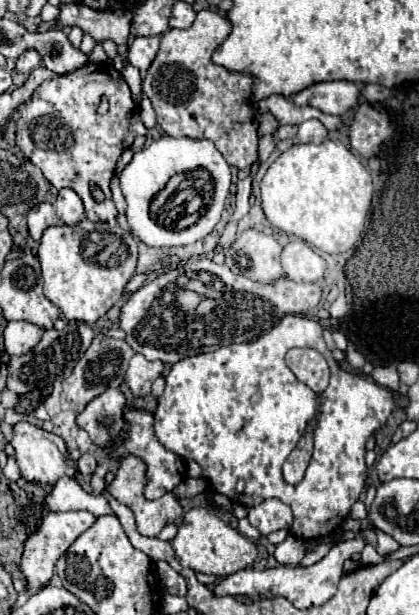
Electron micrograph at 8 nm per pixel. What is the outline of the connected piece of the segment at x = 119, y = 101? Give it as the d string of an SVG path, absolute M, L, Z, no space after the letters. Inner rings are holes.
M84 64L80 68L76 68L74 72L62 74L60 78L42 82L32 98L28 102L24 102L18 108L18 122L16 122L16 144L18 148L24 152L24 156L36 164L44 178L54 186L54 188L72 188L74 192L78 192L78 196L84 202L86 208L86 218L92 222L110 222L116 218L116 206L112 200L112 192L110 192L110 180L114 176L114 168L116 168L116 160L120 158L120 154L132 146L134 138L138 134L146 134L148 130L144 128L142 120L140 120L140 108L138 104L132 100L130 96L130 88L124 82L124 78L120 76L120 72L114 66L106 66L106 64ZM102 96L108 98L110 102L110 110L106 114L98 114L98 106L102 102ZM90 184L98 184L104 194L106 200L102 204L94 202L90 196Z

